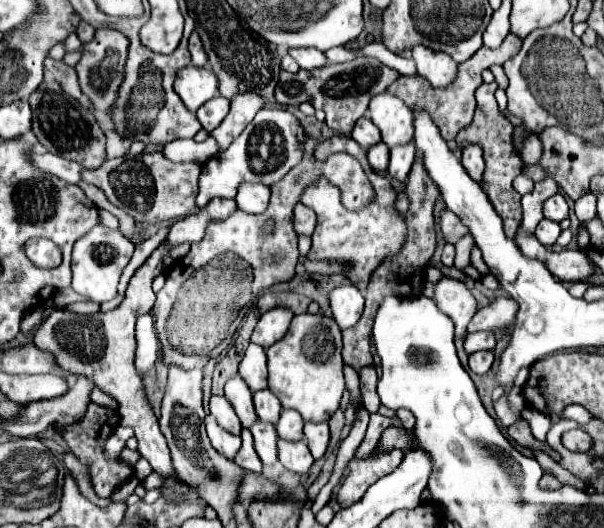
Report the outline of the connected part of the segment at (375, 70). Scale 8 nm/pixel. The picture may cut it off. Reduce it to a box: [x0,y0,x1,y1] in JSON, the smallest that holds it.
[275,57,401,127]

